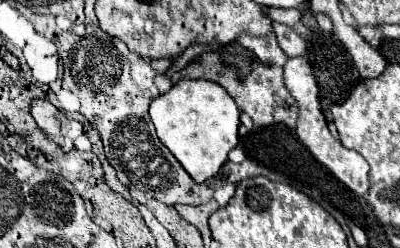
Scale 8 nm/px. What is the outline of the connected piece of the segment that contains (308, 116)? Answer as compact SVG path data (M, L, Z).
M292 57L284 65L284 85L290 91L290 95L296 99L298 105L298 121L296 121L296 135L298 139L308 147L308 151L314 155L318 163L322 163L338 181L342 181L348 189L352 189L356 195L364 195L370 189L368 181L368 163L364 157L356 151L346 149L338 139L334 139L326 127L326 119L318 94L318 85L310 67L310 61L306 57Z

